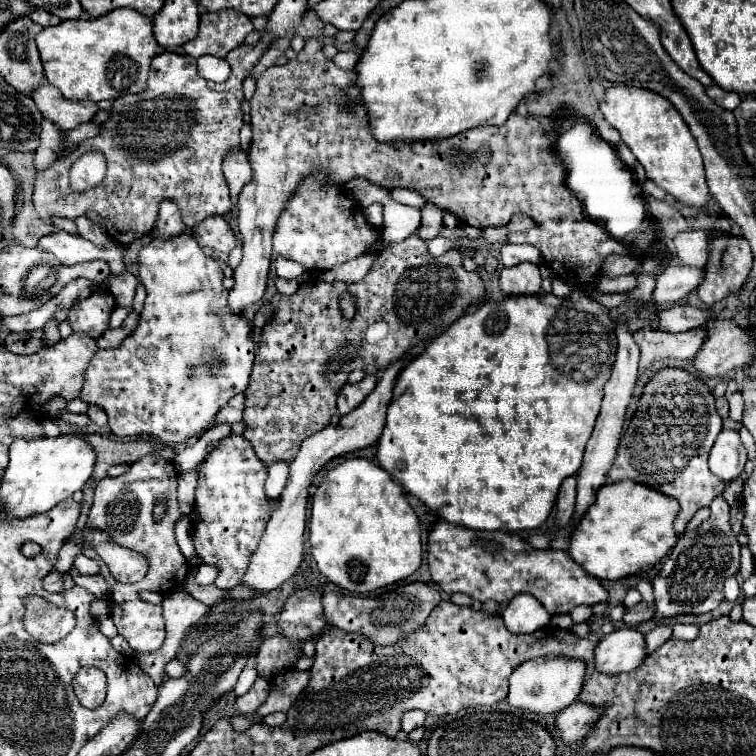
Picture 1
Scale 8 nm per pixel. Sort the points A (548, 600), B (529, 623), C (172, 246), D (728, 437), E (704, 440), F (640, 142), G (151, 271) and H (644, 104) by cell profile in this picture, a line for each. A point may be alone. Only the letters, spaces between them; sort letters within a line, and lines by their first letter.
A
B
C G
D
E
F H

